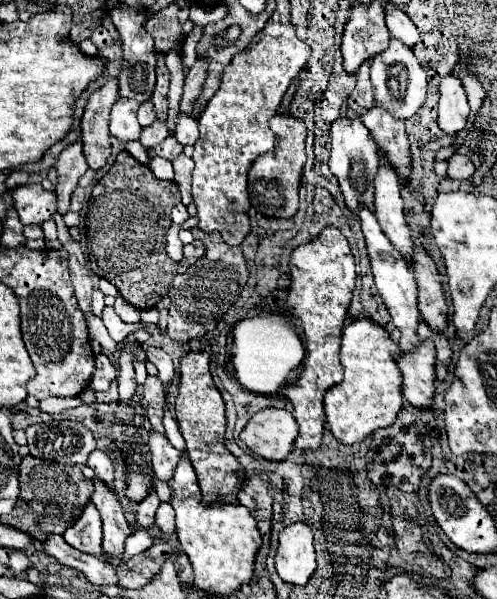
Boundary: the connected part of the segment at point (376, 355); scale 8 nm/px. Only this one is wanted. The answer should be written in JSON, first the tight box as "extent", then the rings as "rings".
{"extent":[324,319,402,445],"rings":[[[356,319],[344,327],[340,349],[344,381],[330,387],[324,399],[326,421],[340,443],[354,445],[372,431],[394,423],[402,409],[402,373],[396,365],[398,353],[400,347],[392,341],[390,333],[372,319]]]}

